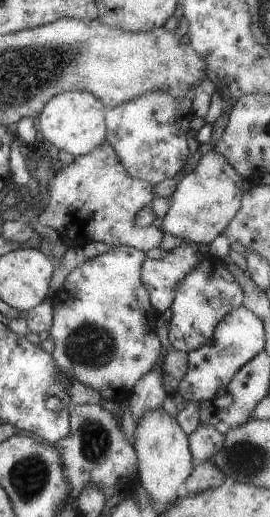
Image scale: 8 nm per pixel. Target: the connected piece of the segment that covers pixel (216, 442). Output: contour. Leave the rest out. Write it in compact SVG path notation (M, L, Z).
M199 424L187 439L192 463L195 464L209 460L214 453L217 453L222 448L224 435L215 430L212 425Z

